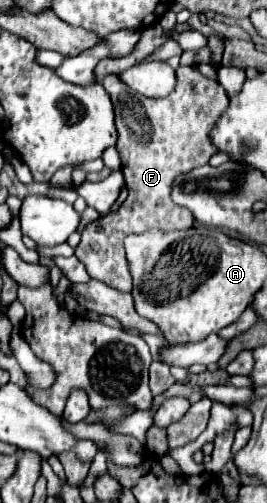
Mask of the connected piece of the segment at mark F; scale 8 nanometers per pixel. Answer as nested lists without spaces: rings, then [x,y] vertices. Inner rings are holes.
[[[180,66],[176,70],[176,88],[166,96],[166,98],[146,98],[140,96],[138,92],[132,92],[120,84],[118,76],[106,76],[102,80],[102,86],[110,94],[110,100],[114,104],[114,114],[116,114],[116,128],[118,128],[118,144],[116,150],[120,152],[122,158],[122,174],[126,180],[126,190],[128,198],[120,206],[116,214],[102,216],[98,222],[92,222],[86,226],[82,232],[82,242],[76,248],[78,260],[86,266],[88,274],[94,280],[100,280],[120,292],[130,292],[132,290],[132,278],[128,272],[128,262],[124,256],[124,238],[128,234],[140,234],[150,228],[158,230],[188,230],[192,228],[192,214],[186,212],[186,208],[176,208],[172,204],[168,192],[172,190],[172,180],[180,172],[190,172],[196,166],[208,164],[210,156],[216,154],[216,148],[212,148],[212,142],[208,140],[208,128],[216,122],[216,116],[228,108],[228,96],[224,88],[216,80],[210,80],[198,72],[194,66]]]

